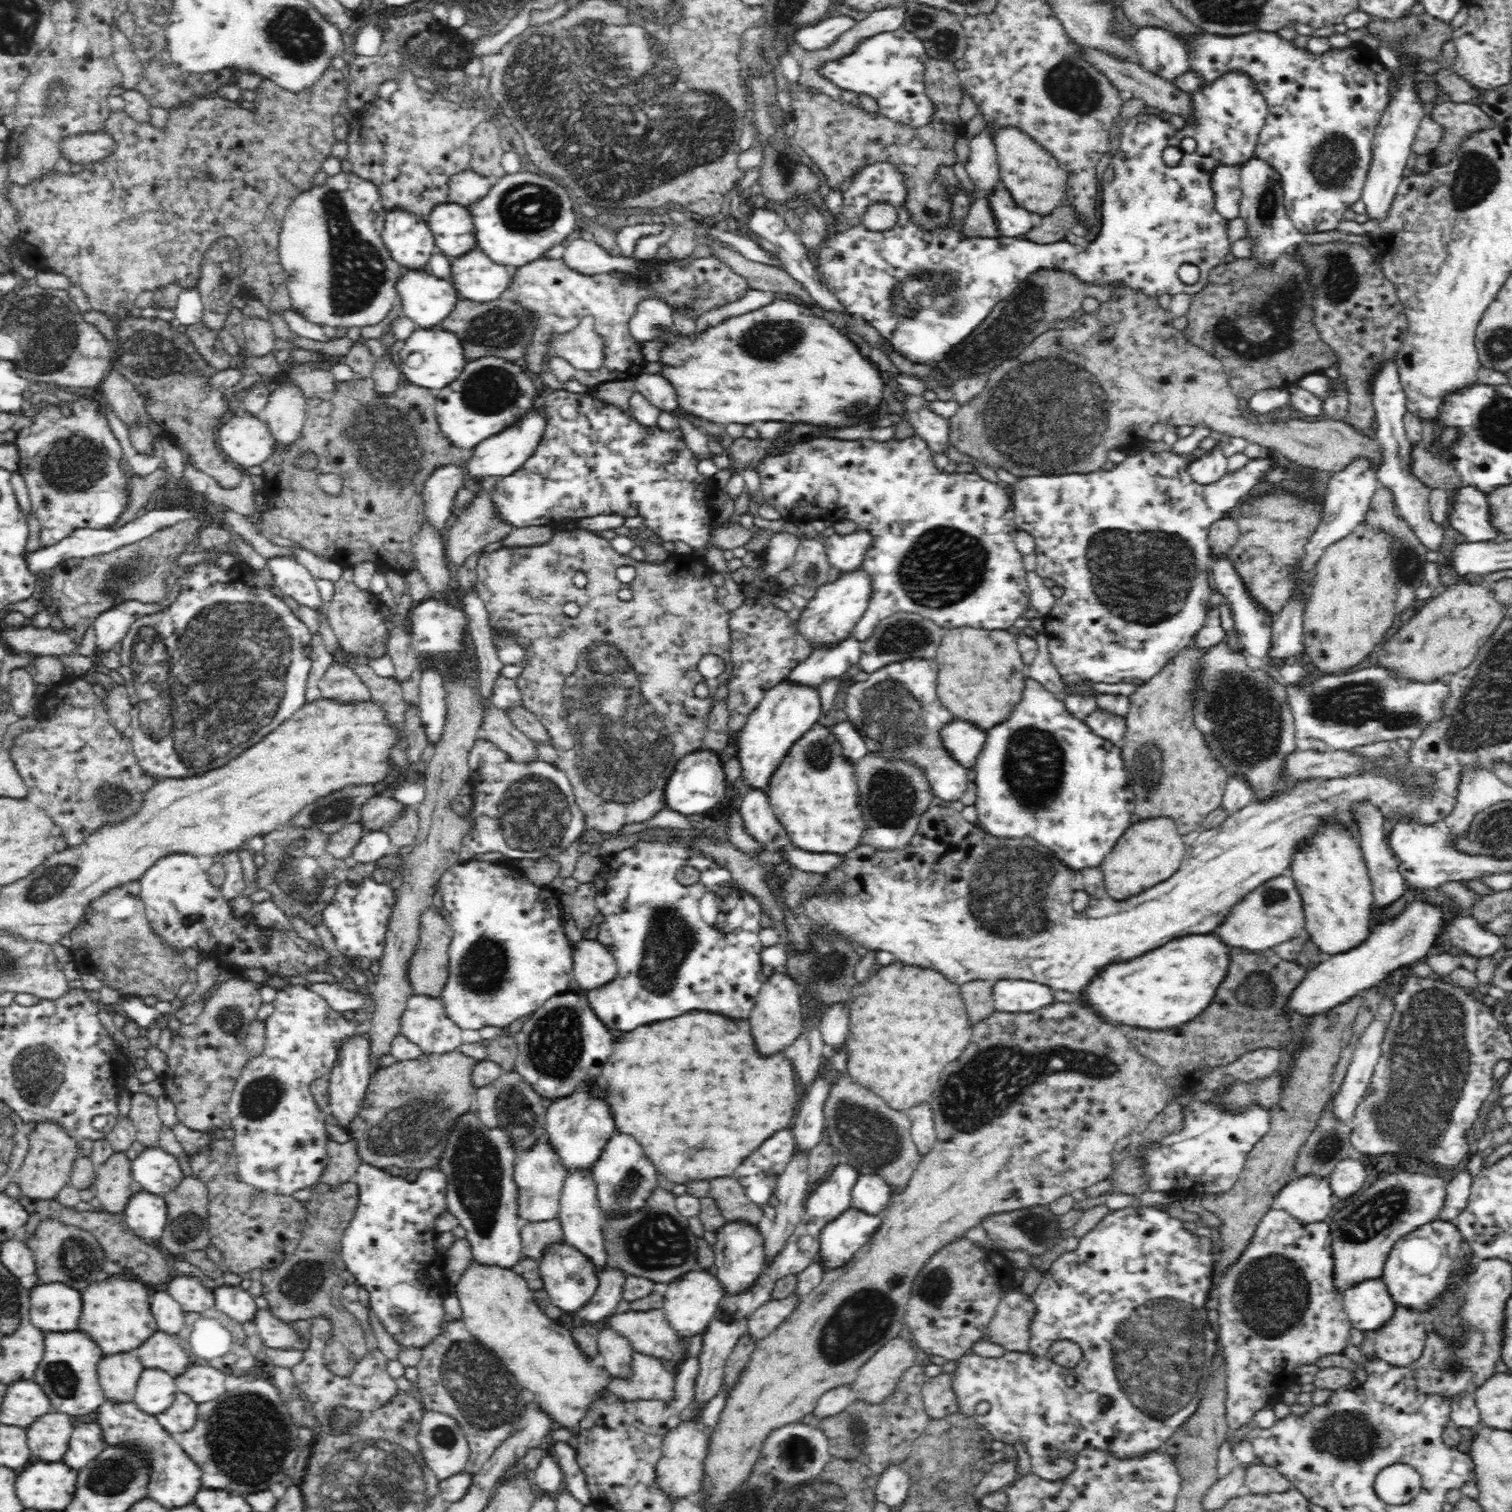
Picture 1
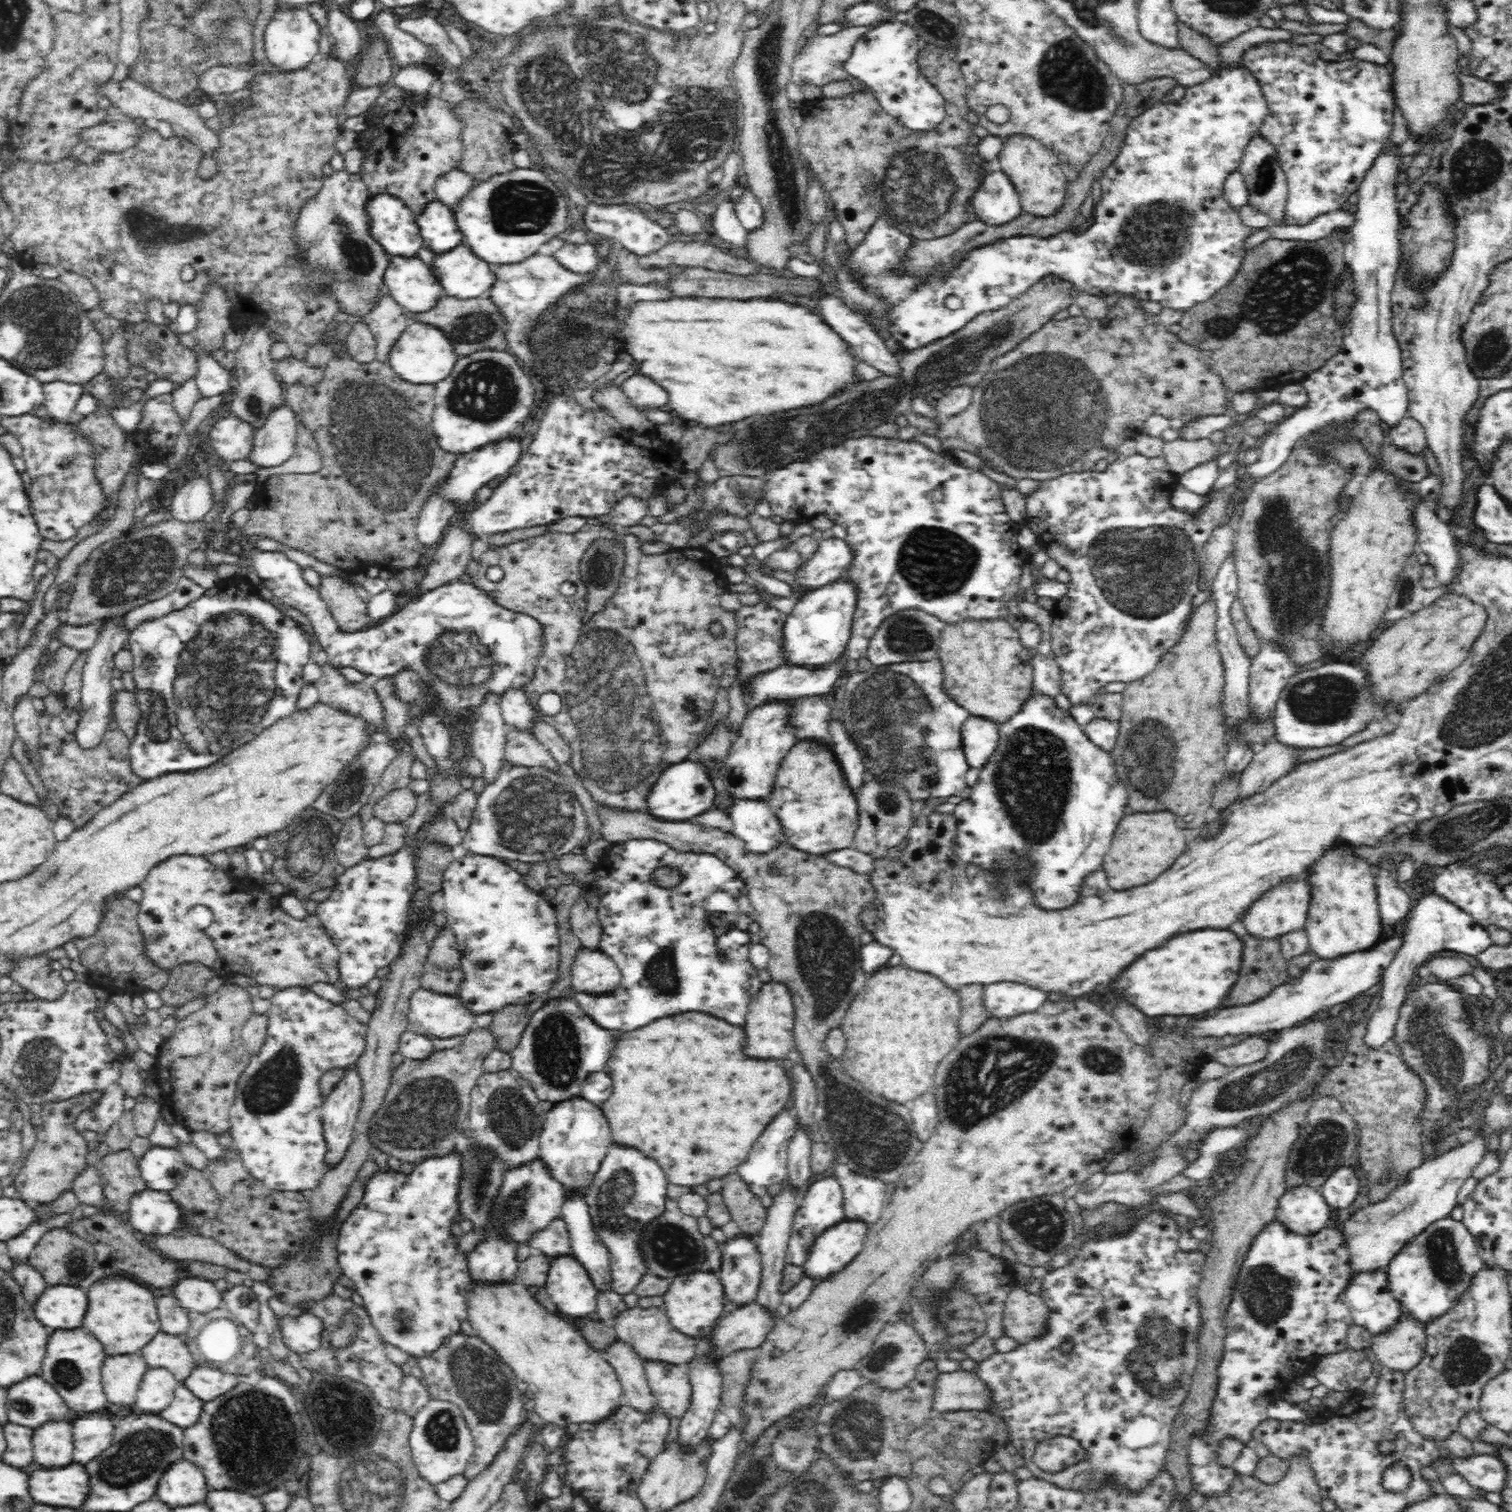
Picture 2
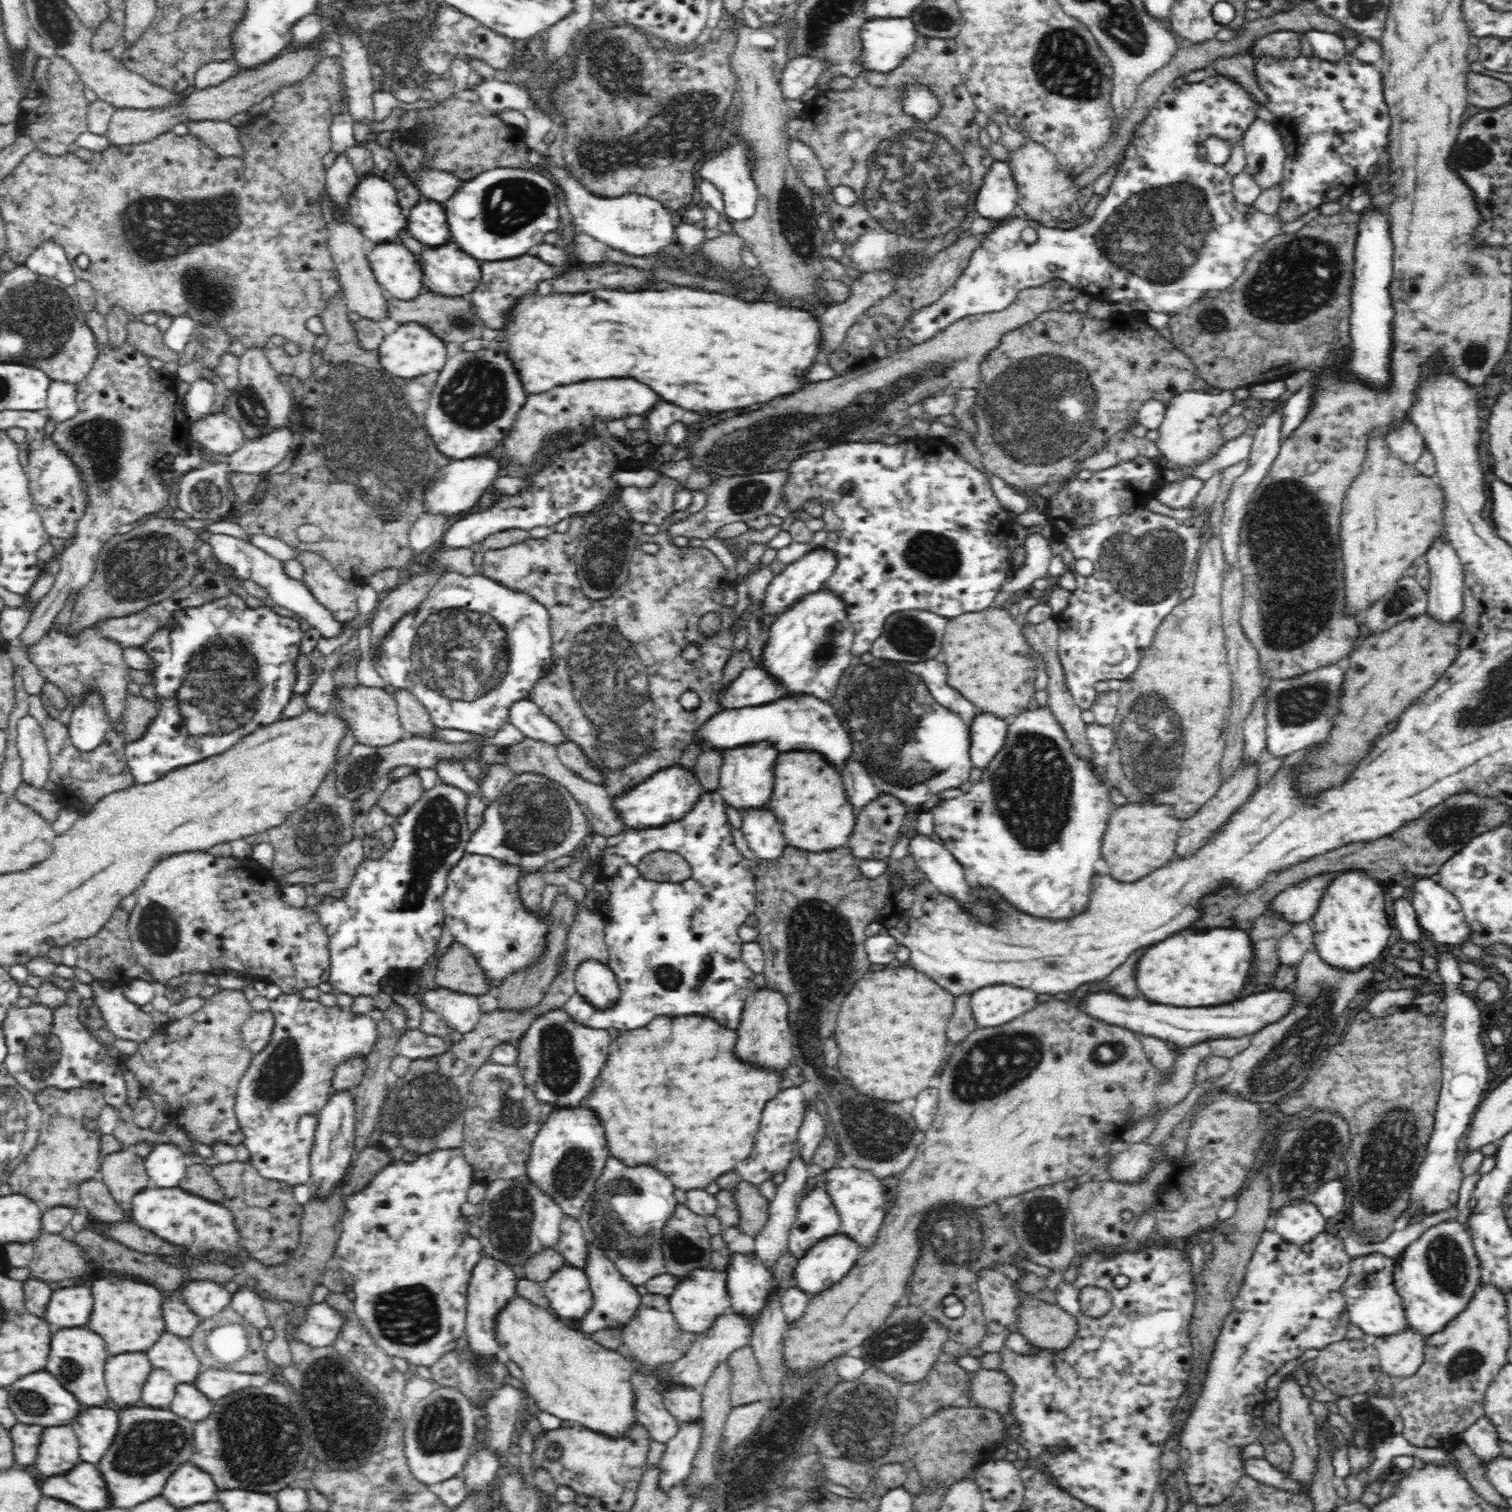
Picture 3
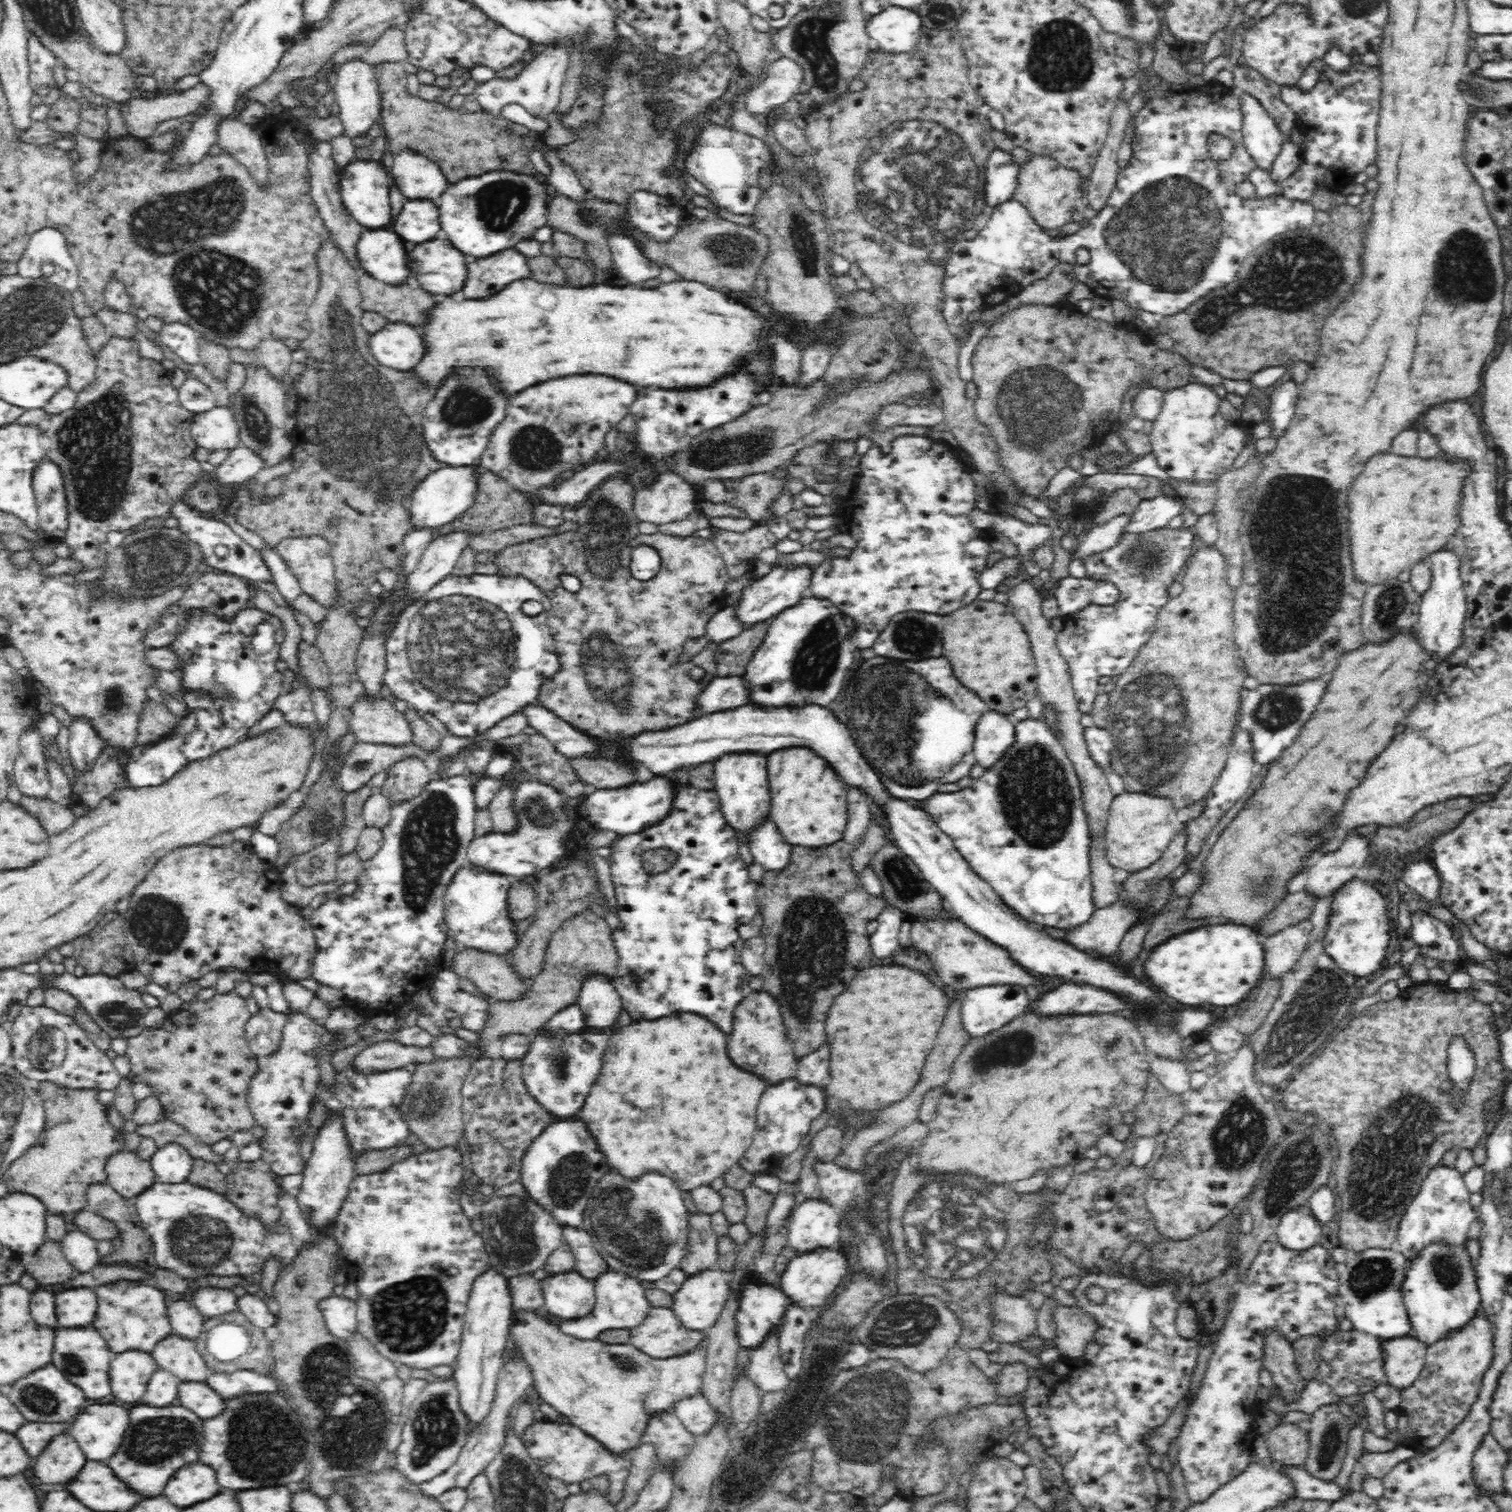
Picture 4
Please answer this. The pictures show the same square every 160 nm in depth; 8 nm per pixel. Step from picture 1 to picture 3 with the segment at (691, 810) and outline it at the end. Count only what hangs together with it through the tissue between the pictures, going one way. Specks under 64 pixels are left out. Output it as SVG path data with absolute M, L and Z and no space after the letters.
M674 765L654 772L637 785L630 786L611 796L612 813L620 826L628 830L656 829L668 822L681 820L698 801L702 790L692 772Z

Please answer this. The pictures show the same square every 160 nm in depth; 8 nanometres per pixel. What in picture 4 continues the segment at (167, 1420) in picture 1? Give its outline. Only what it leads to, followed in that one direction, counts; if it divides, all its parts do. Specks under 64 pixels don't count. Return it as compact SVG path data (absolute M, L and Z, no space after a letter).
M181 1382L178 1402L188 1406L200 1418L214 1418L226 1410L226 1400L207 1382Z

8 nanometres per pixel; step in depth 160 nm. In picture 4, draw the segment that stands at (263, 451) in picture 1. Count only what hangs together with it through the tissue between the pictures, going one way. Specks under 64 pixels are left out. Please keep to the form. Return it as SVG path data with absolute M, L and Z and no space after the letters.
M229 406L195 413L190 430L197 446L206 450L240 446L238 423Z

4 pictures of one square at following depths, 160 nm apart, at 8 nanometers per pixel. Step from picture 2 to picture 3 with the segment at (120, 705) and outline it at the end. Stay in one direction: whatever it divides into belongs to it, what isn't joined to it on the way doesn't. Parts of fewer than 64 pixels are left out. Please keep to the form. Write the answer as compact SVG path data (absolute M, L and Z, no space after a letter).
M144 697L129 698L129 710L121 731L128 742L140 740L148 727L159 717L162 703L150 701Z

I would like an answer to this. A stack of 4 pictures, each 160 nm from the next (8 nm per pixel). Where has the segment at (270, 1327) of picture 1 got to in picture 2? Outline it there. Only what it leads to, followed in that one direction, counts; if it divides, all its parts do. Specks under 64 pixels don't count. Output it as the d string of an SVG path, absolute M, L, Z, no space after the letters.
M309 1308L300 1316L280 1317L284 1342L289 1349L302 1355L322 1348L324 1322Z

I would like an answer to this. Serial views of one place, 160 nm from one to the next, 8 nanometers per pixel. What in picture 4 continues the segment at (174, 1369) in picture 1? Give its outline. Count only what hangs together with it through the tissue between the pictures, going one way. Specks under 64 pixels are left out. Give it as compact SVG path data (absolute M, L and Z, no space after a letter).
M170 1336L162 1342L158 1342L158 1346L152 1352L156 1362L166 1366L166 1368L184 1368L180 1372L174 1370L174 1374L178 1376L181 1382L204 1382L208 1378L208 1368L204 1358L200 1356L196 1349L195 1342L188 1338L178 1338L178 1336Z

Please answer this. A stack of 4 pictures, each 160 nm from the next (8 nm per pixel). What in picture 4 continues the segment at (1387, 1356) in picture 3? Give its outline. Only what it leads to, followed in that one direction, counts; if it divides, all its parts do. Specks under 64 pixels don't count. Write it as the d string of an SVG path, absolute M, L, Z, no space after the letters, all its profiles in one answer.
M1416 1337L1382 1340L1384 1383L1403 1391L1413 1385L1427 1359L1427 1345Z

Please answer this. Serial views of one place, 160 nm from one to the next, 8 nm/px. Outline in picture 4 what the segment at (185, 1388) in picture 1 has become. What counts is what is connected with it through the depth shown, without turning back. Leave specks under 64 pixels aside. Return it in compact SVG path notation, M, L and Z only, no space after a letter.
M238 1370L232 1374L212 1374L207 1382L224 1398L238 1398L244 1394L276 1394L278 1386L272 1378L252 1370Z

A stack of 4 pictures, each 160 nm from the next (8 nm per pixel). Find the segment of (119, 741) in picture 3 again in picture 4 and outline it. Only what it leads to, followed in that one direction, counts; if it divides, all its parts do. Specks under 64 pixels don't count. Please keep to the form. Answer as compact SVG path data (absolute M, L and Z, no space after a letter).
M104 748L98 762L89 771L77 773L75 780L72 788L81 802L94 809L110 793L126 786L123 761L111 758Z

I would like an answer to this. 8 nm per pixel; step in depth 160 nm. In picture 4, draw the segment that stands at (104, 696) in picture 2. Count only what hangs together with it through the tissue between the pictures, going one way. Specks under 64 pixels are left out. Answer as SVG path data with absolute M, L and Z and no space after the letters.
M76 721L69 726L68 739L71 764L77 773L89 771L98 762L104 748L94 729L86 721Z

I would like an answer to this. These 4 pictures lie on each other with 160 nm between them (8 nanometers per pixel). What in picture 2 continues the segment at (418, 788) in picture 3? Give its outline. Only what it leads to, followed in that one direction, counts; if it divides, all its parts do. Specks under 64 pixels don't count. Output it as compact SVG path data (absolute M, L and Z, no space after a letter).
M410 787L396 788L376 803L373 816L386 823L401 823L415 812L417 800Z

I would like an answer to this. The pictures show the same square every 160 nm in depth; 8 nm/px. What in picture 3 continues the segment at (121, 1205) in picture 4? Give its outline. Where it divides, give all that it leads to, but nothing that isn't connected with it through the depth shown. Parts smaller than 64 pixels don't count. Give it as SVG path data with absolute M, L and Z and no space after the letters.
M100 1177L83 1182L79 1195L82 1206L88 1210L90 1217L104 1222L130 1219L130 1213L114 1200L113 1194Z

